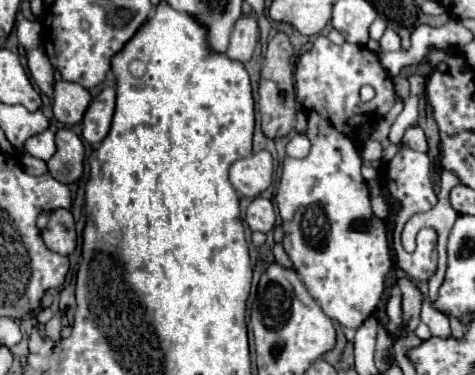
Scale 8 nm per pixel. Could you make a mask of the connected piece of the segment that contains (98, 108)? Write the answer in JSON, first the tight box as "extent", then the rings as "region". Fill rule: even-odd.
{"extent":[81,88,115,144],"region":[[[103,88],[99,96],[91,100],[81,120],[81,134],[89,144],[99,144],[107,136],[113,112],[115,112],[115,90]]]}

